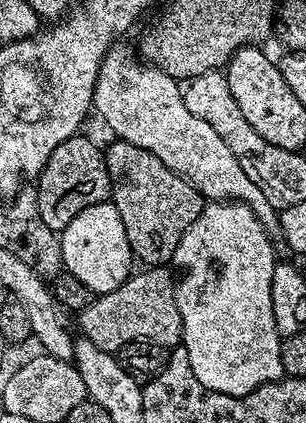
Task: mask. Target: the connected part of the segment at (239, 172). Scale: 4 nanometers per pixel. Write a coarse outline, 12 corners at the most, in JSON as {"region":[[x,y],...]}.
{"region":[[111,45],[93,112],[210,201],[241,201],[281,242],[279,210],[181,84]]}

